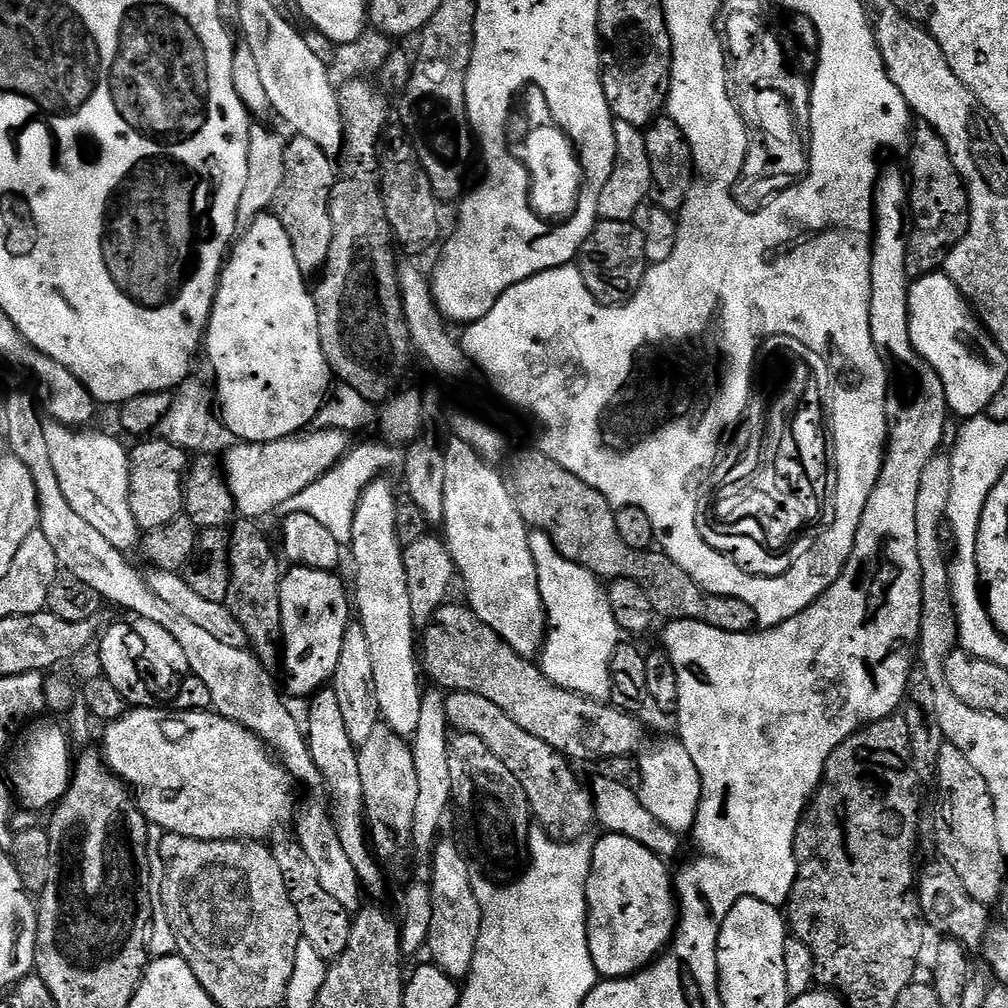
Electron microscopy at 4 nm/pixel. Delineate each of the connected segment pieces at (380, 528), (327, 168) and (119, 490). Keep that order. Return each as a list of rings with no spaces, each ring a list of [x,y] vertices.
[[[387,479],[372,481],[366,486],[358,502],[352,527],[352,560],[356,563],[356,592],[354,588],[354,612],[362,630],[366,630],[366,643],[370,646],[370,659],[374,666],[374,690],[378,694],[381,721],[393,728],[399,736],[411,738],[418,728],[419,711],[422,710],[422,668],[418,663],[418,625],[412,620],[410,610],[410,586],[406,586],[404,548],[396,529],[398,495],[387,484]]]
[[[293,135],[284,149],[286,174],[282,174],[282,186],[276,195],[274,214],[294,246],[294,262],[306,278],[312,278],[323,269],[328,260],[330,242],[334,238],[334,226],[330,218],[332,187],[338,175],[333,157],[327,156],[310,138]]]
[[[55,422],[44,424],[44,433],[50,446],[50,458],[54,462],[54,474],[58,482],[63,486],[66,498],[74,510],[74,514],[82,514],[110,546],[121,550],[129,550],[141,543],[142,532],[136,527],[134,514],[130,514],[130,502],[128,501],[128,453],[127,447],[123,448],[112,436],[103,436],[100,432],[84,432],[88,430],[76,430],[73,436],[68,436],[69,429],[65,425]]]

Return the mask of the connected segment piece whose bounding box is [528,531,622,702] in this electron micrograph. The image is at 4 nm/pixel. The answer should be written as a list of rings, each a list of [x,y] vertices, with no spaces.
[[[533,531],[528,537],[530,554],[534,554],[534,562],[538,570],[538,586],[544,603],[546,617],[546,635],[544,646],[538,656],[538,663],[544,677],[560,688],[568,688],[591,700],[607,701],[612,694],[610,682],[610,662],[614,650],[622,643],[622,633],[616,625],[614,614],[610,610],[607,589],[595,572],[575,564],[566,559],[556,547],[552,545],[552,537],[545,532]]]

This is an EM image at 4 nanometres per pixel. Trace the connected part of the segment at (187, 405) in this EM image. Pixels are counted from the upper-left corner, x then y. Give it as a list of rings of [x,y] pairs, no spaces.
[[[199,370],[193,371],[174,389],[170,410],[166,418],[162,418],[158,436],[159,439],[192,454],[216,456],[227,452],[232,447],[234,443],[232,431],[220,421],[217,409],[214,407],[214,388],[210,383],[209,373],[207,376]]]

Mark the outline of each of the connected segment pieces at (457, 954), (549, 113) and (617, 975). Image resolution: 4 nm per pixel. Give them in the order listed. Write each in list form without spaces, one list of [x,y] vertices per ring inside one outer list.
[[[441,839],[433,854],[432,904],[429,936],[426,952],[432,956],[431,963],[438,965],[452,981],[460,982],[472,970],[474,950],[478,946],[478,930],[482,926],[482,910],[478,898],[474,898],[473,873],[468,873],[468,864],[460,848],[452,840]]]
[[[520,80],[512,92],[508,92],[508,112],[504,112],[504,156],[512,160],[512,164],[520,164],[520,172],[524,172],[524,212],[532,212],[532,220],[540,220],[548,232],[556,232],[556,228],[568,228],[576,216],[580,216],[580,204],[584,204],[584,192],[588,192],[588,168],[584,168],[584,152],[580,152],[580,144],[576,144],[576,136],[560,124],[560,116],[556,116],[556,108],[552,108],[552,100],[548,100],[548,88],[540,88],[536,80]]]
[[[613,832],[601,835],[601,840],[598,839],[593,843],[592,846],[592,869],[590,870],[590,874],[588,875],[588,881],[586,882],[586,886],[584,889],[586,890],[586,902],[588,903],[588,945],[590,946],[590,958],[594,962],[594,966],[596,967],[596,975],[597,977],[603,978],[605,980],[621,980],[623,976],[632,976],[636,972],[641,972],[643,968],[648,967],[649,964],[652,963],[653,960],[656,959],[657,956],[660,955],[661,952],[667,949],[668,945],[671,944],[673,936],[676,935],[676,922],[678,919],[678,905],[676,903],[676,894],[674,891],[674,876],[670,871],[668,873],[668,868],[666,865],[665,857],[659,856],[658,854],[654,854],[650,850],[646,850],[646,846],[642,846],[642,842],[634,842],[634,838],[626,838],[625,836],[619,836],[618,834],[614,834]]]

